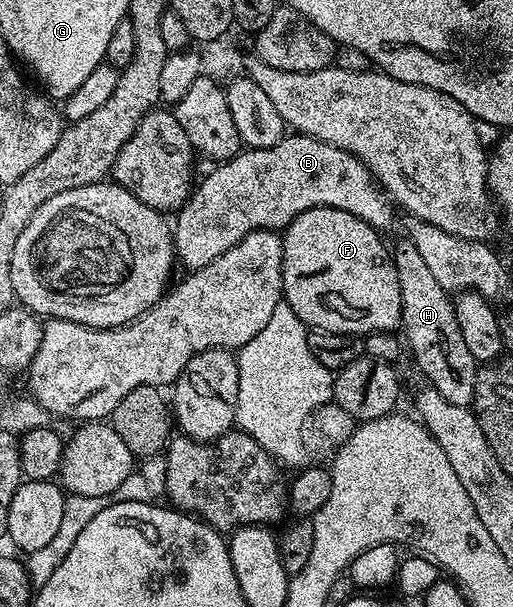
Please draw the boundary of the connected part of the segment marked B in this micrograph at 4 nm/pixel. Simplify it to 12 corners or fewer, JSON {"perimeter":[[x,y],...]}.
{"perimeter":[[311,135],[243,149],[172,223],[190,273],[253,231],[391,202],[362,160]]}

